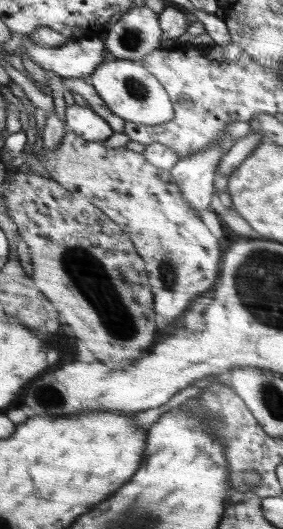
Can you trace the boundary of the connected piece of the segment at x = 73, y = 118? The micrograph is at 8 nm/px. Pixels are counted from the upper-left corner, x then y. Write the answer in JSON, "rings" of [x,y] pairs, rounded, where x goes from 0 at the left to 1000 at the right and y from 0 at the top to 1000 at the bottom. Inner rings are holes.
{"rings":[[[265,195],[233,197],[230,223],[233,246],[322,268],[364,268],[403,251],[382,229],[346,219],[329,204],[279,200]]]}

